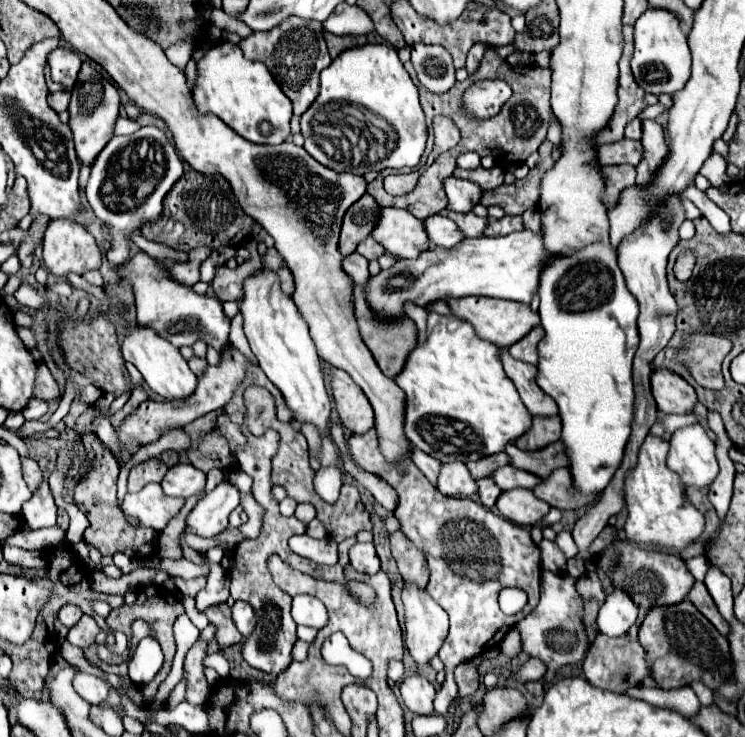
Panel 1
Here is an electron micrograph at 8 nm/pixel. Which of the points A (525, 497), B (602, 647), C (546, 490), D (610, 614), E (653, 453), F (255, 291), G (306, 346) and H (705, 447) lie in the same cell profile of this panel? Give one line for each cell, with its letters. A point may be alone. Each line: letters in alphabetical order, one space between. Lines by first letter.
A
B
C
D
E
F G
H

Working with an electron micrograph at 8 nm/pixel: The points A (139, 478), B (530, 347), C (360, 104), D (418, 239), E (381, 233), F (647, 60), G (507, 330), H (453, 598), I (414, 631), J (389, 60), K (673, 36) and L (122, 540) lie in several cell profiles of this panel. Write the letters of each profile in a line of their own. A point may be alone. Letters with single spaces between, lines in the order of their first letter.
A
B
C J
D E
F K
G
H
I
L

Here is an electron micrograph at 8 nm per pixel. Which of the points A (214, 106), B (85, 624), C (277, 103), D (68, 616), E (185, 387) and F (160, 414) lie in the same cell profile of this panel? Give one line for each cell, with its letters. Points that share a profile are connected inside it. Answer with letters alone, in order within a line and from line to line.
A C
B
D
E
F

